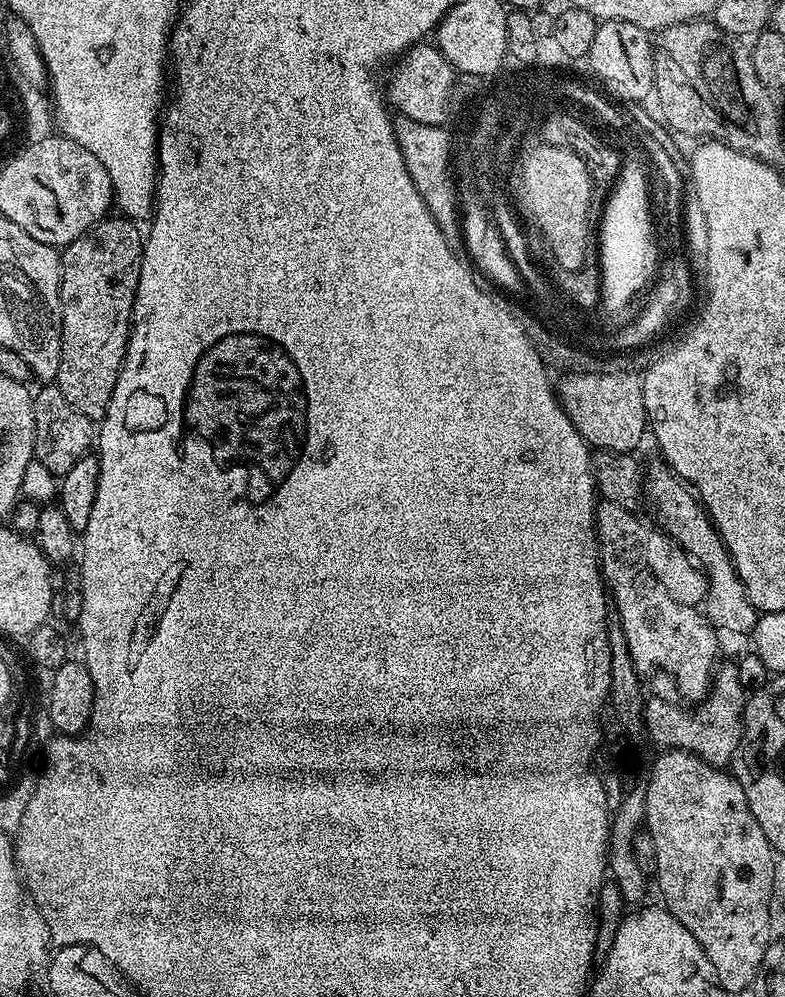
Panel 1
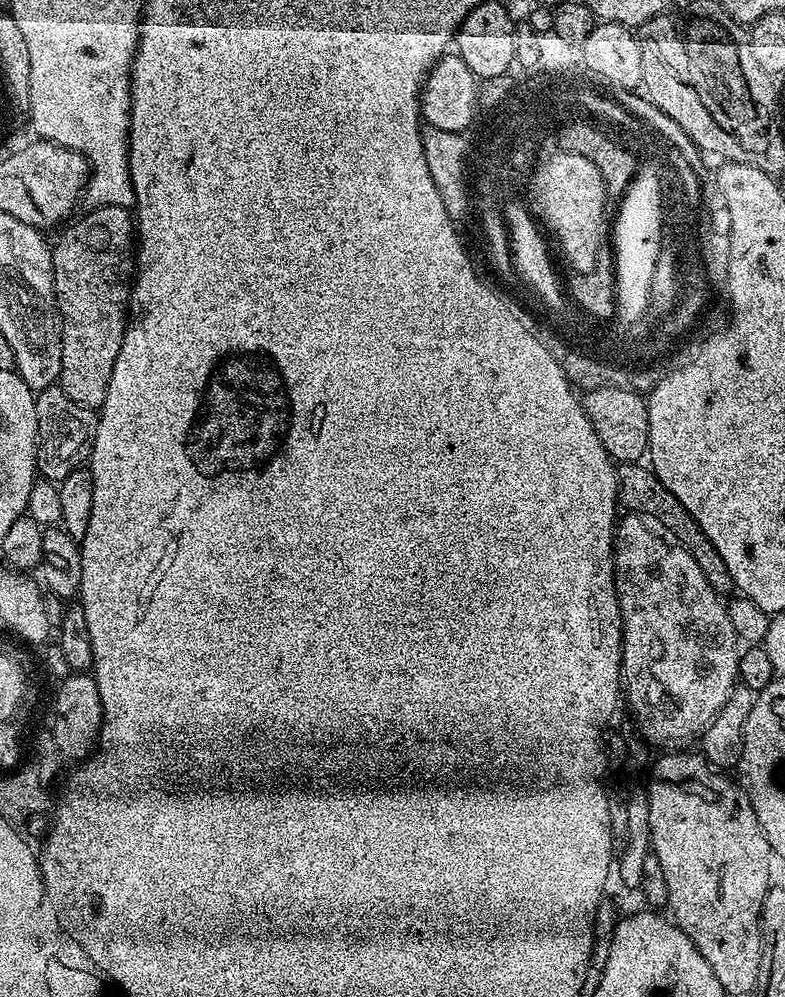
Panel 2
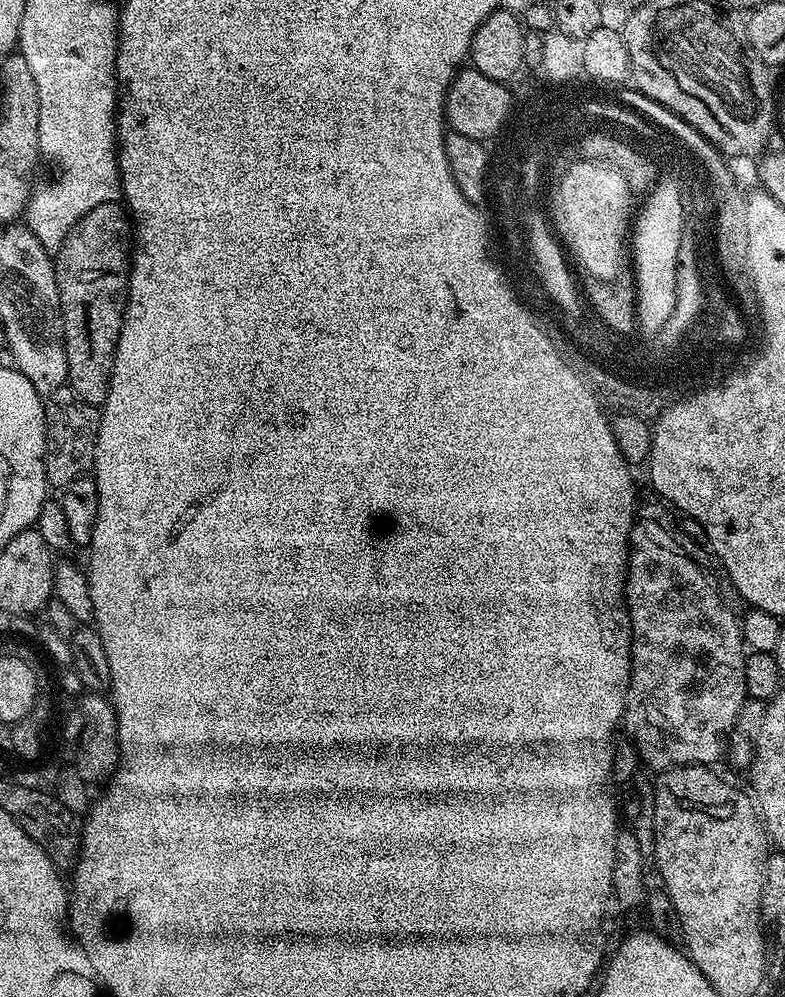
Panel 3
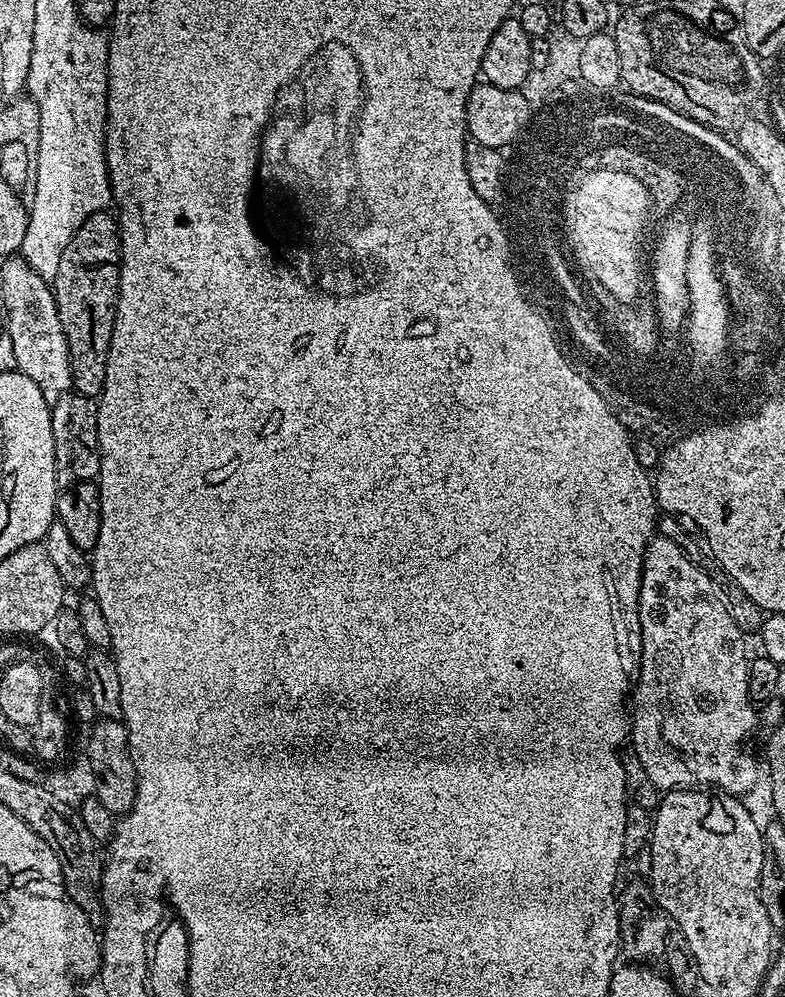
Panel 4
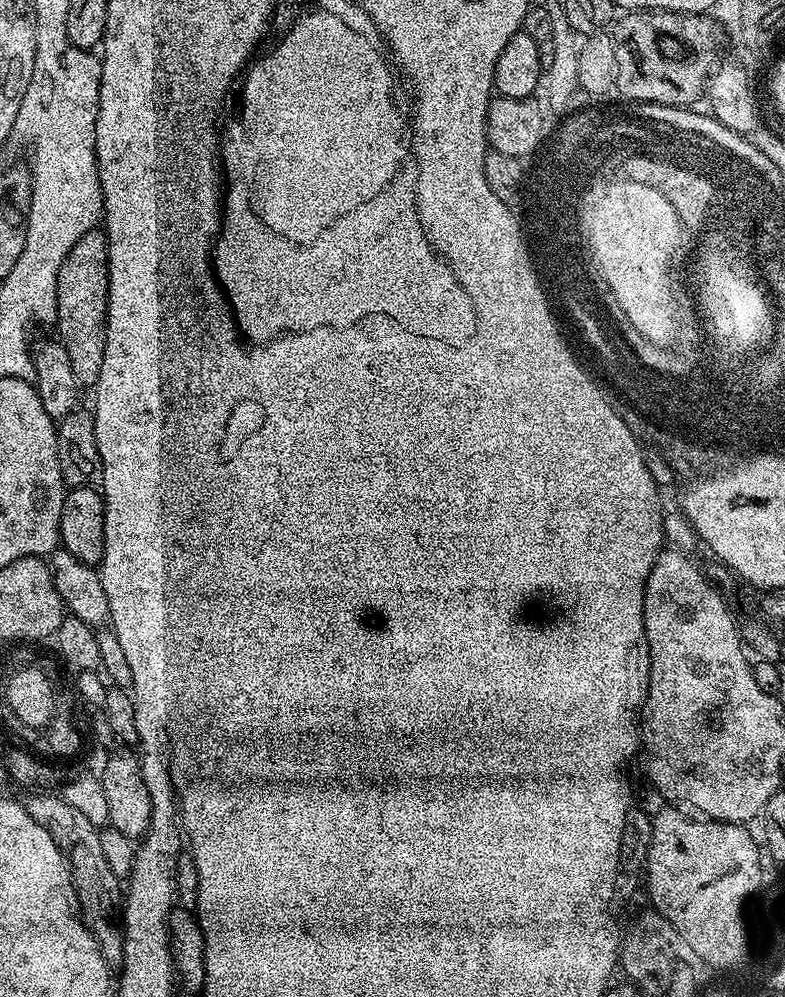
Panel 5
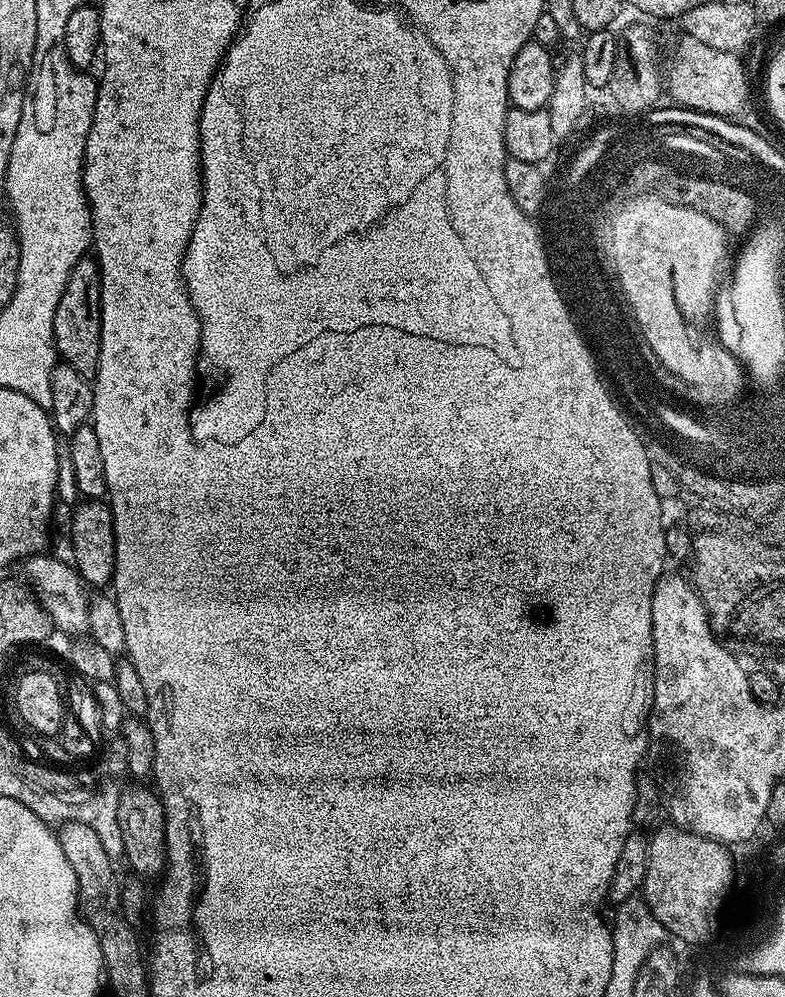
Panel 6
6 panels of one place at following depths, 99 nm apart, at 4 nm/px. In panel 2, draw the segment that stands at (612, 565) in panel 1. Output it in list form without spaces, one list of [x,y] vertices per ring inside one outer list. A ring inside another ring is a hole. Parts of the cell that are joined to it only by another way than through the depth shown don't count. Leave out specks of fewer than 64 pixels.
[[[621,515],[616,522],[612,555],[628,691],[631,692],[636,716],[644,725],[641,737],[664,749],[684,746],[688,739],[698,736],[697,728],[708,726],[716,719],[738,686],[742,648],[730,623],[728,605],[712,589],[710,582],[706,582],[700,563],[680,545],[674,534],[670,534],[670,530],[666,530],[666,526],[662,526],[662,522],[658,522],[658,518]]]

